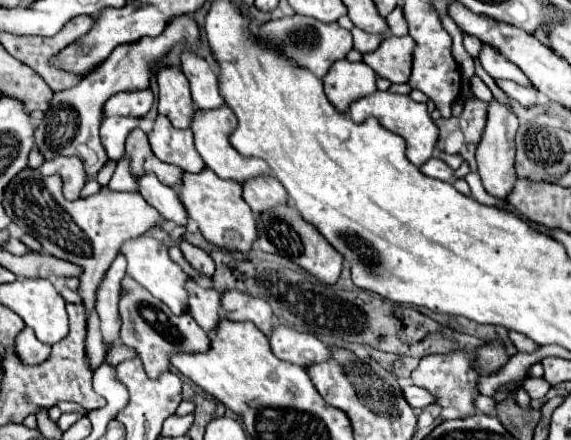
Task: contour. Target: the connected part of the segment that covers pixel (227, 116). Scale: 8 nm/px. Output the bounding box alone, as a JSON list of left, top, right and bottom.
[190,105,270,183]

